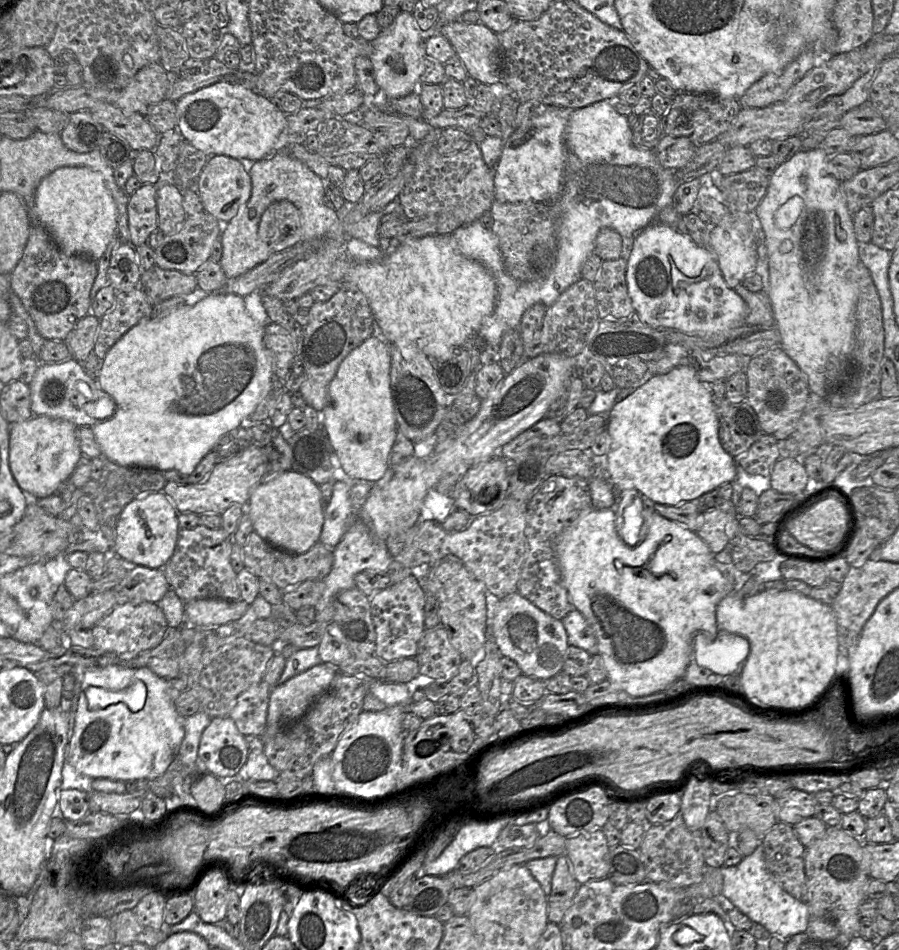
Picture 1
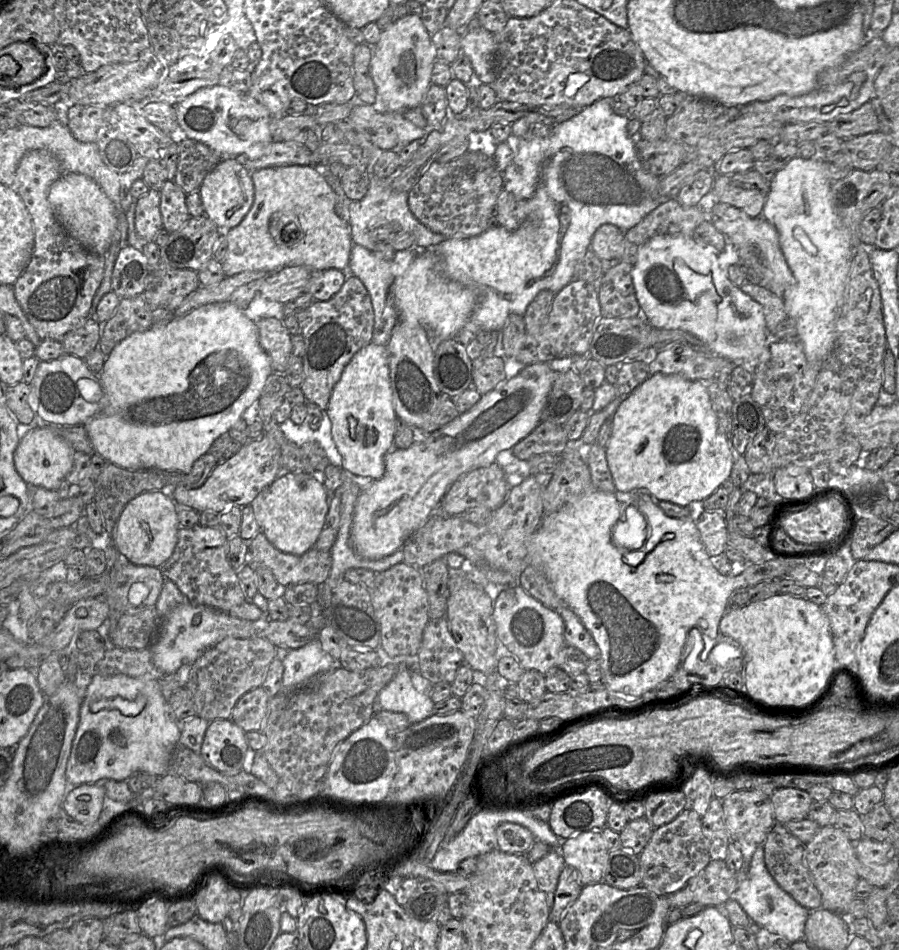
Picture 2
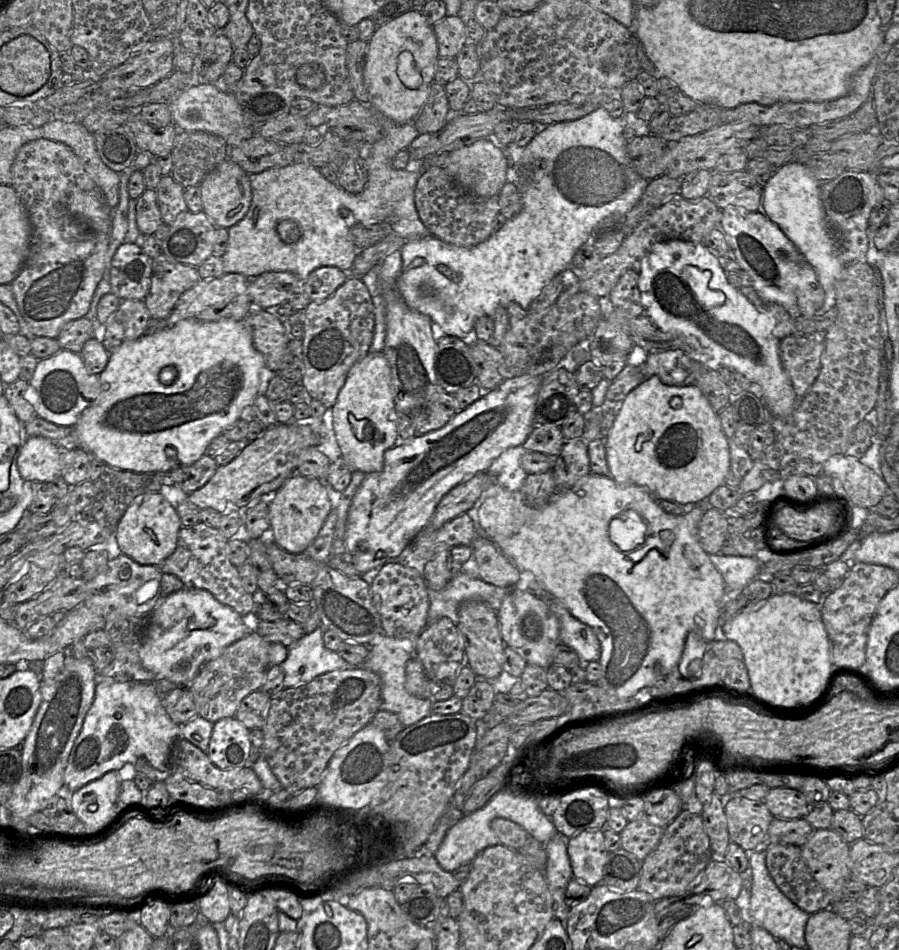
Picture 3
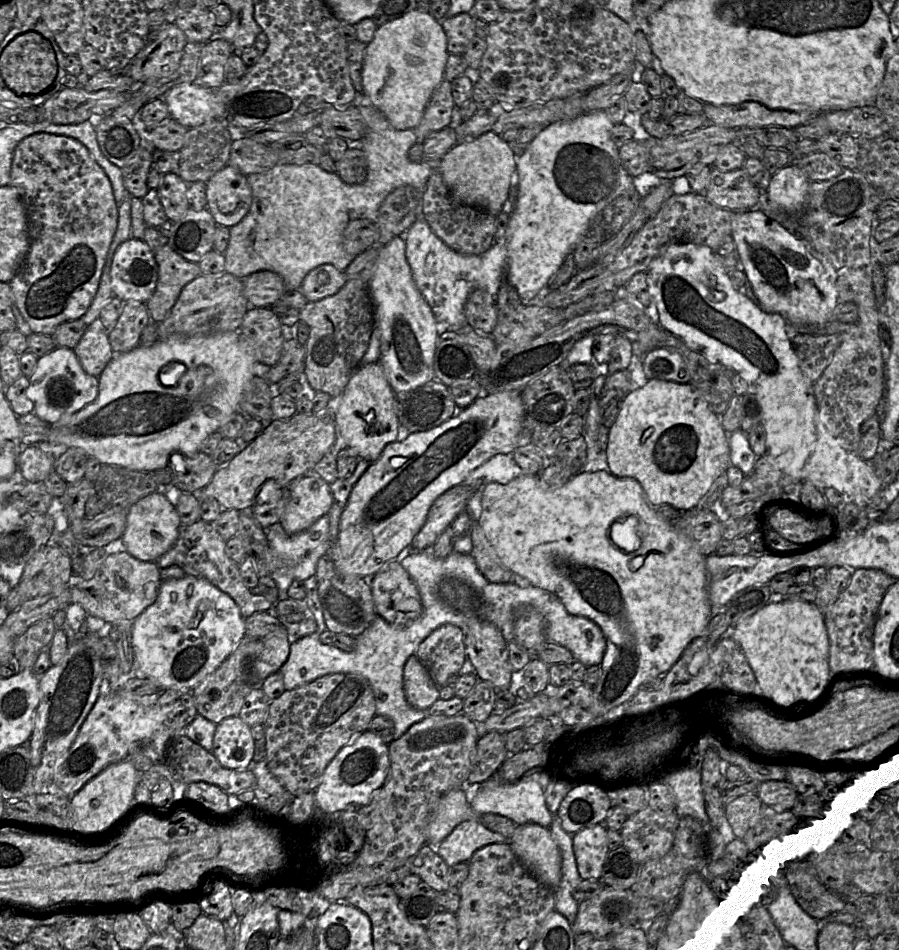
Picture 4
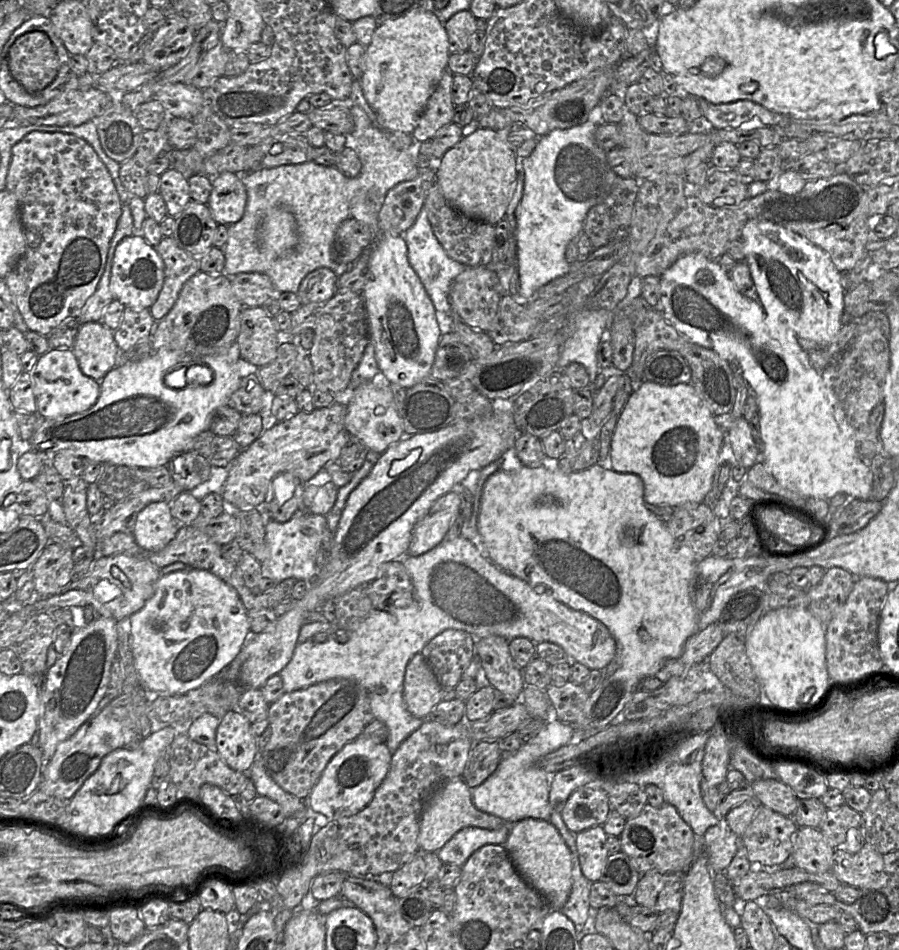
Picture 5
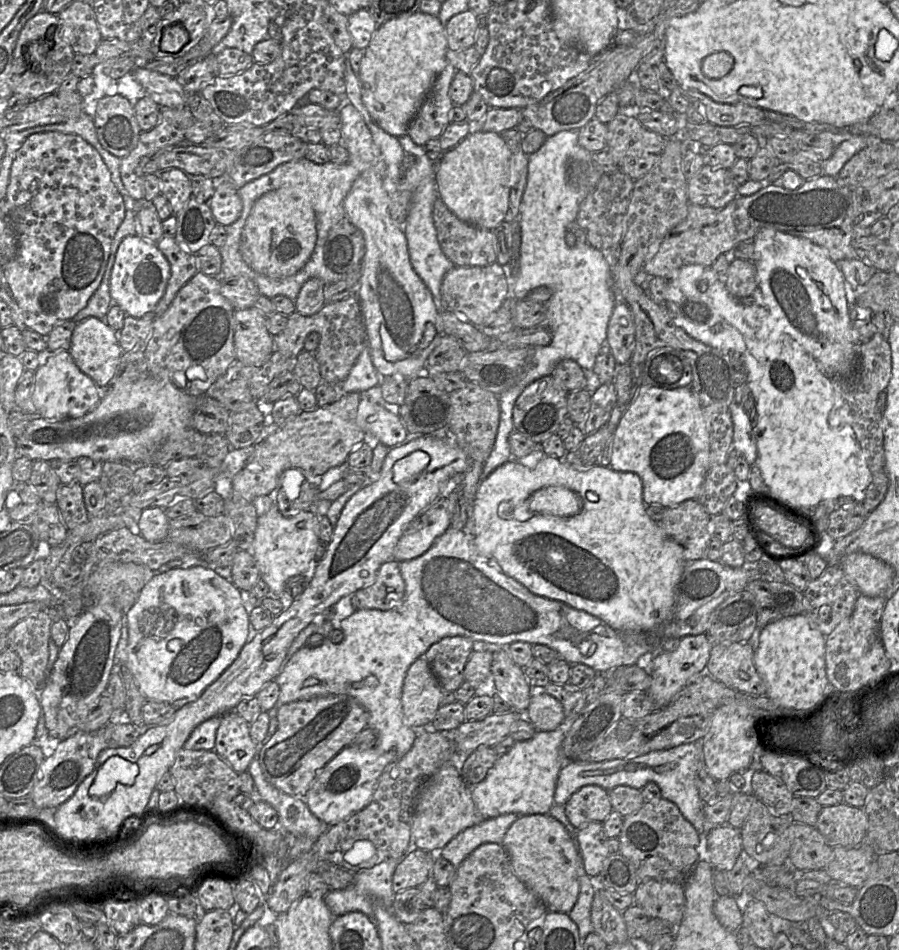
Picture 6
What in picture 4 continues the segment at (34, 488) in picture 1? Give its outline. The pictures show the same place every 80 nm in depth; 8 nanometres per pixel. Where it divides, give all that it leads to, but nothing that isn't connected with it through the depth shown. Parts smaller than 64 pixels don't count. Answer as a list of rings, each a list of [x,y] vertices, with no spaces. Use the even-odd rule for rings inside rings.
[[[23,445],[19,454],[19,467],[27,482],[42,482],[52,471],[54,458],[37,445]]]

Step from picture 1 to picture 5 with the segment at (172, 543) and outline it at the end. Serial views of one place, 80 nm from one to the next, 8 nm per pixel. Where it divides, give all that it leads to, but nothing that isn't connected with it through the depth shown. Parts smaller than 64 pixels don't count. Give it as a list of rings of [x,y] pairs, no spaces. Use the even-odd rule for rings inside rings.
[[[153,502],[137,515],[132,534],[137,544],[148,552],[158,552],[174,539],[180,524],[171,514],[170,503]]]

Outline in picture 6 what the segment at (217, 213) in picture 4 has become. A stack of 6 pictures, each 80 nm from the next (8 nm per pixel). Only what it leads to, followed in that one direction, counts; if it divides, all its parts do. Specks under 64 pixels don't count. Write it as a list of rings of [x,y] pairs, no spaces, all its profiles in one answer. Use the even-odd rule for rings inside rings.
[[[226,178],[216,183],[209,205],[217,224],[224,226],[235,222],[242,211],[242,201],[238,189]]]

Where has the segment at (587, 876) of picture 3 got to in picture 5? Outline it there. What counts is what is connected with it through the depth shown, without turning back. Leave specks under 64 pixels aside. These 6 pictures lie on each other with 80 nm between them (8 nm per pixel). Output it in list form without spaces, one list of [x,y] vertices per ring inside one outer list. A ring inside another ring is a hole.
[[[601,825],[582,830],[575,835],[581,871],[591,883],[598,882],[603,873],[608,857],[607,836]]]

